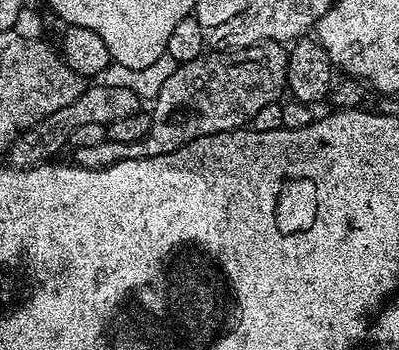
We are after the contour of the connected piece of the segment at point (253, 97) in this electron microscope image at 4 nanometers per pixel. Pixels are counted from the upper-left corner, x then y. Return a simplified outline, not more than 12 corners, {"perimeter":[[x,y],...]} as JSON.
{"perimeter":[[277,42],[178,63],[140,142],[74,148],[74,165],[173,152],[244,129],[287,90]]}

